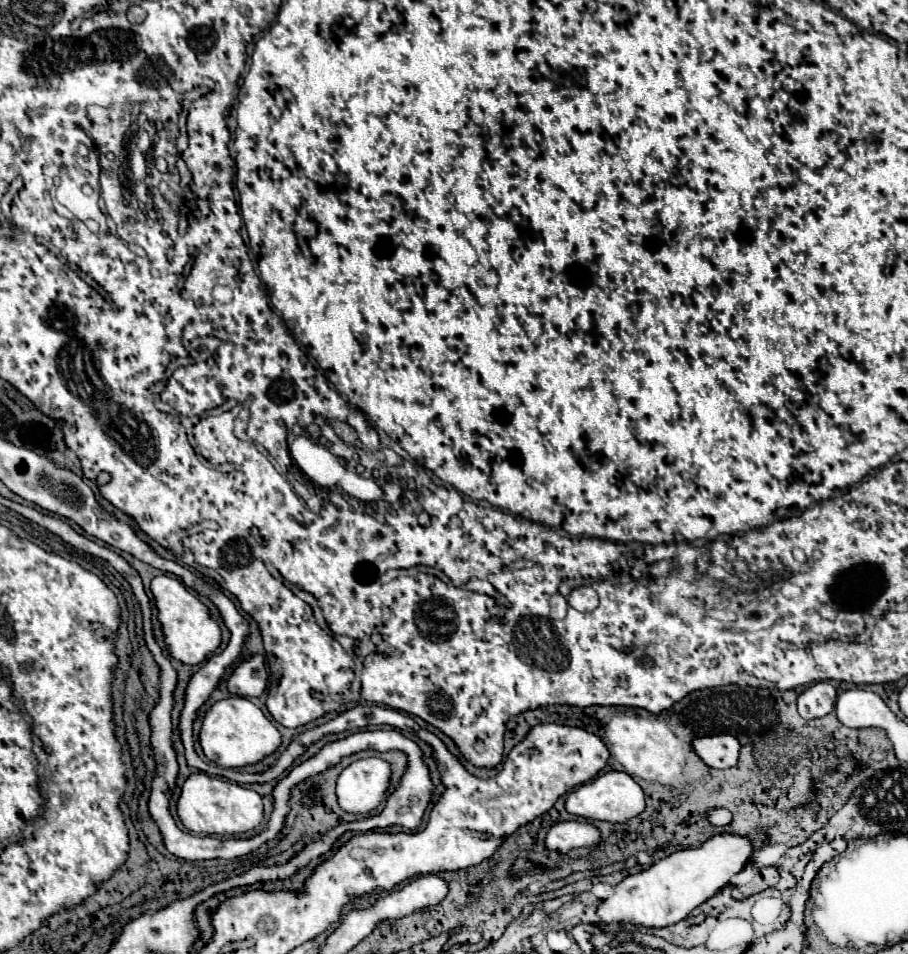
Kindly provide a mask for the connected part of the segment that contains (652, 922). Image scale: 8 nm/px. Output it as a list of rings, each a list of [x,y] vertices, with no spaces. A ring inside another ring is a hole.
[[[726,833],[714,835],[698,849],[684,849],[672,853],[670,857],[656,861],[650,869],[626,877],[614,887],[614,893],[610,897],[600,901],[596,915],[604,925],[620,923],[644,929],[670,927],[686,919],[692,909],[696,909],[712,895],[716,895],[722,887],[726,887],[730,879],[744,869],[750,853],[752,845],[748,839]]]

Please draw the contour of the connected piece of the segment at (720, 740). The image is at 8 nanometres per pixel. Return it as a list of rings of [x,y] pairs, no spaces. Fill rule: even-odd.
[[[730,733],[698,737],[698,739],[694,739],[692,745],[694,745],[694,751],[702,757],[702,761],[708,767],[728,769],[728,767],[734,767],[738,763],[740,743]]]

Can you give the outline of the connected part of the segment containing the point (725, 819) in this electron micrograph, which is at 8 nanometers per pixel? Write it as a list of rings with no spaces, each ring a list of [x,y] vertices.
[[[712,809],[712,811],[708,811],[710,813],[710,823],[712,825],[728,825],[730,823],[730,819],[732,819],[732,815],[730,815],[730,811],[726,811],[726,809]]]

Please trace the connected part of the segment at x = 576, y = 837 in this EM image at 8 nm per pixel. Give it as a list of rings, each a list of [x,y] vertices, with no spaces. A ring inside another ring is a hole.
[[[556,823],[546,837],[546,847],[550,851],[566,855],[572,849],[598,845],[600,839],[600,829],[590,823]]]

